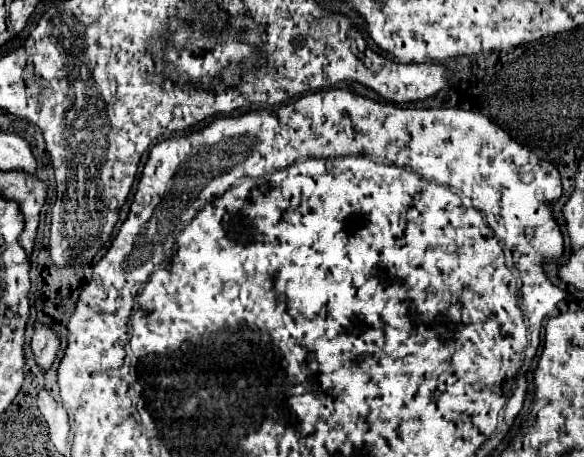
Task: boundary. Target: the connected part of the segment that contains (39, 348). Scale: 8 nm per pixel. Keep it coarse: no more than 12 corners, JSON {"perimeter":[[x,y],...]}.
{"perimeter":[[37,325],[31,339],[35,361],[49,371],[59,351],[57,333]]}

